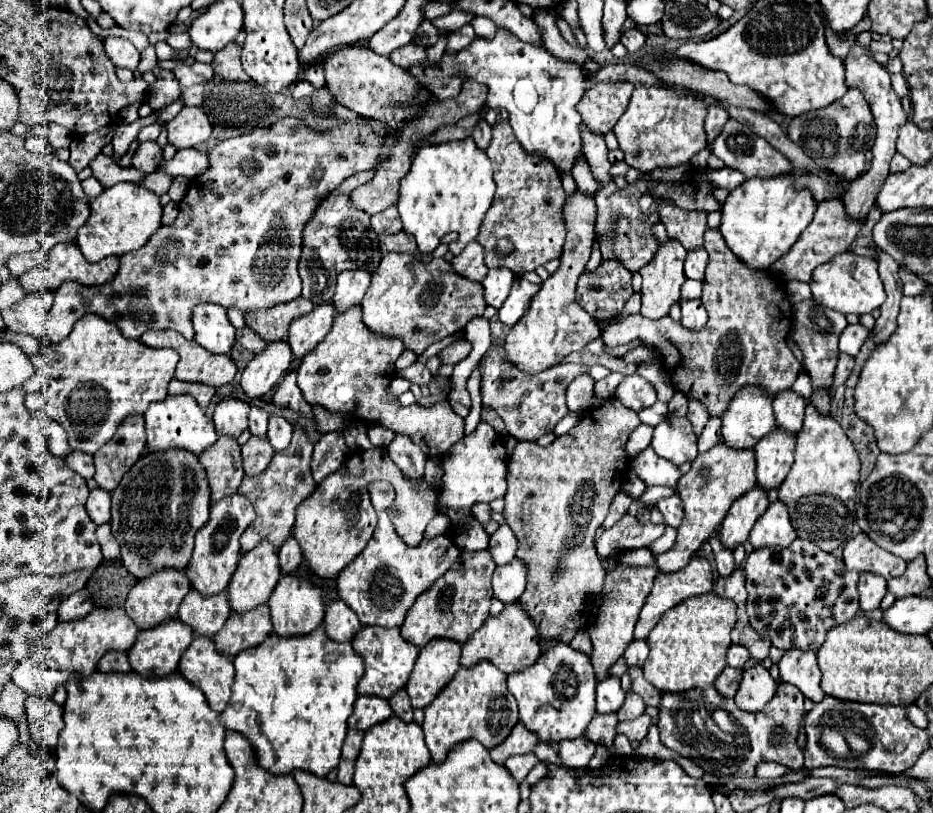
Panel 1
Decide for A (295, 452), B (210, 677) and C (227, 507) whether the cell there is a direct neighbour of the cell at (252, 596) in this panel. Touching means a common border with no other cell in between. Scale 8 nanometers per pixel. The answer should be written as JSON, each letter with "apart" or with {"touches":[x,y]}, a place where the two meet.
{"A":{"touches":[259,544]},"B":"apart","C":{"touches":[233,572]}}

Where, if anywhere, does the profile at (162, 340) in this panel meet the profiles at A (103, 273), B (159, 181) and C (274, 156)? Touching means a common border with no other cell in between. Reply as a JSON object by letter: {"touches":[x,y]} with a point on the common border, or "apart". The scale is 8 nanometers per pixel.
{"A":"apart","B":"apart","C":{"touches":[168,329]}}

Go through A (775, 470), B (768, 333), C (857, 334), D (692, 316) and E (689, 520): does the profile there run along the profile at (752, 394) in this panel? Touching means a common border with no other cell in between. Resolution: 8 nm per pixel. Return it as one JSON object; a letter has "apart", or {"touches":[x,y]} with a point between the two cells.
{"A":{"touches":[763,438]},"B":{"touches":[744,387]},"C":"apart","D":"apart","E":{"touches":[735,448]}}

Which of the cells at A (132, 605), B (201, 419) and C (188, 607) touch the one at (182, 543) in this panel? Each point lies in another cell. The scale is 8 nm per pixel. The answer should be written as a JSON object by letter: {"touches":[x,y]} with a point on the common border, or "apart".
{"A":{"touches":[161,570]},"B":{"touches":[174,448]},"C":"apart"}

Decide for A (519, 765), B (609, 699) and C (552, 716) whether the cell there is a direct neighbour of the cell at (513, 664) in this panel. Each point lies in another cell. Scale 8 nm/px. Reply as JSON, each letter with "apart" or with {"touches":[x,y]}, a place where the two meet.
{"A":"apart","B":"apart","C":{"touches":[526,667]}}

